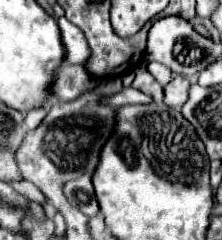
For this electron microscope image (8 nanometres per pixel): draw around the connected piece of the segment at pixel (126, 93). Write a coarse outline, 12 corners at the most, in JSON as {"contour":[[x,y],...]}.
{"contour":[[124,88],[106,102],[114,106],[148,104],[152,98],[136,88]]}

